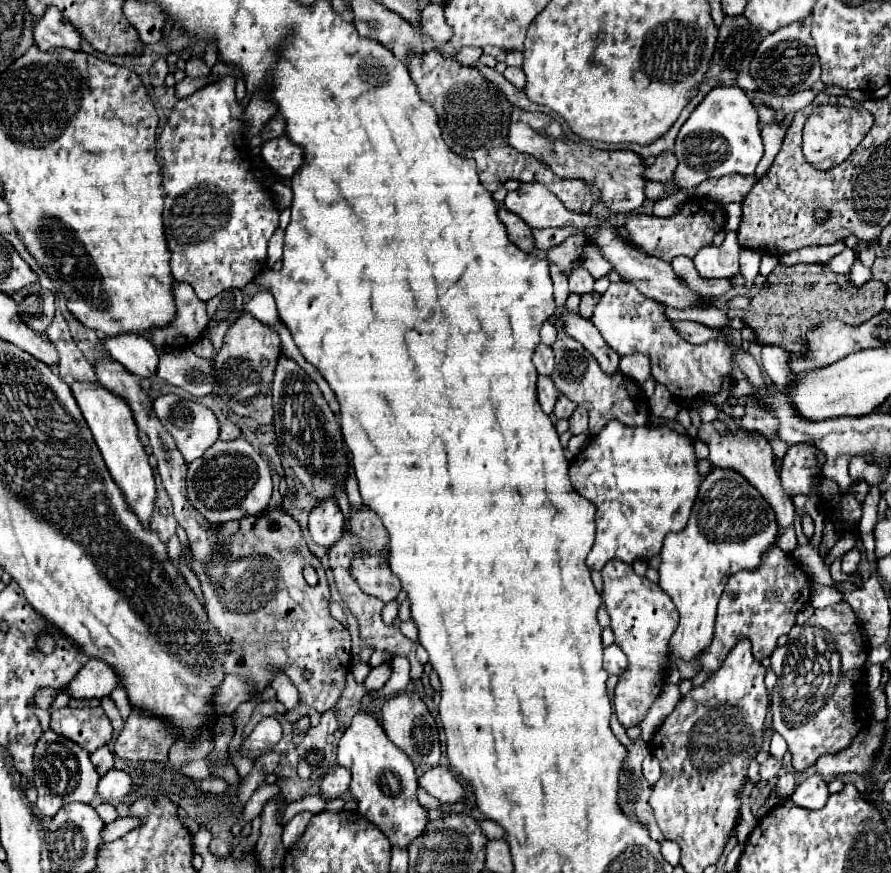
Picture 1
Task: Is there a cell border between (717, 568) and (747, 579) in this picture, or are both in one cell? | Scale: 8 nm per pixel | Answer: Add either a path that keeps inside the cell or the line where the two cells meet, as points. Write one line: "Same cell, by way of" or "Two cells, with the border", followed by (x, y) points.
Two cells, with the border (707, 649), (714, 637), (717, 607), (724, 593), (727, 581), (737, 571), (759, 569), (763, 565), (763, 557), (766, 556), (767, 551), (776, 545)

